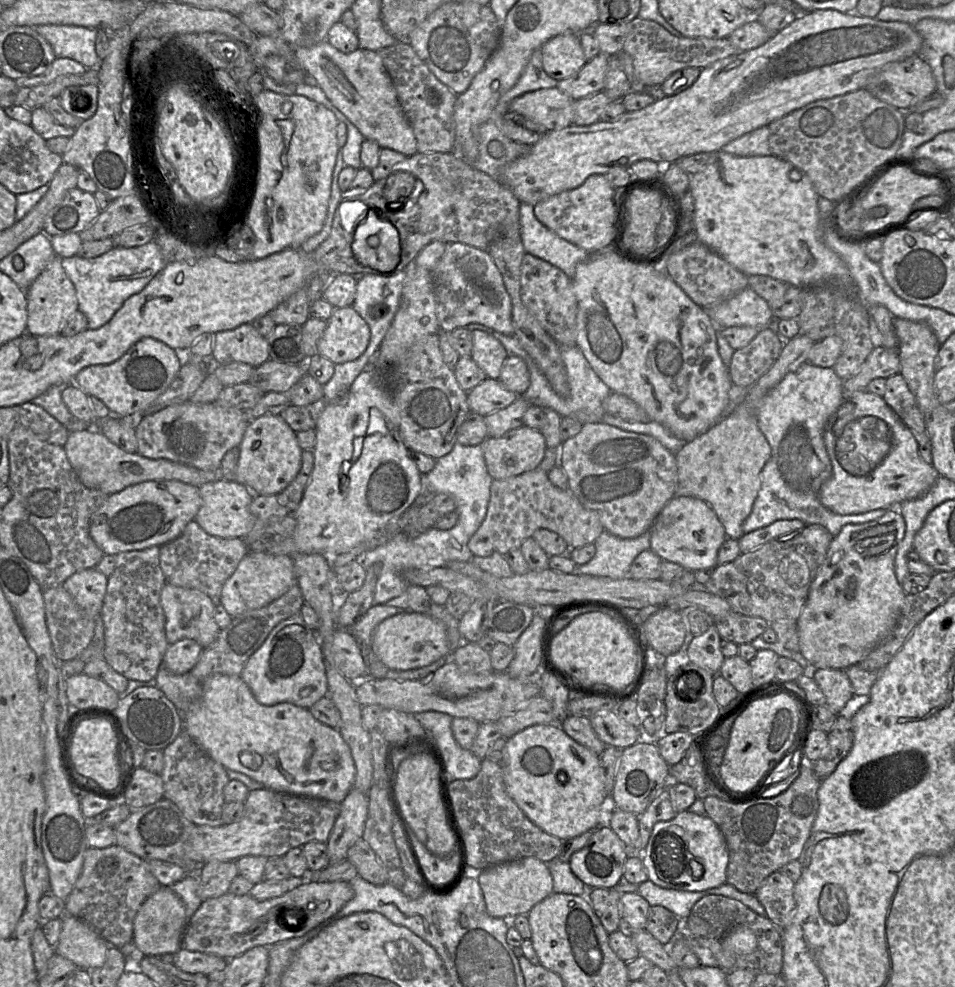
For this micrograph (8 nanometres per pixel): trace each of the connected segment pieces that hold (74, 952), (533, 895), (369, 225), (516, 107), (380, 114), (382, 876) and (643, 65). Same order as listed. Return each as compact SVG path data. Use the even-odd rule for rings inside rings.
M62 916L62 929L55 953L72 961L79 969L91 971L104 965L108 943L84 921Z
M534 857L493 865L476 872L476 878L487 912L496 918L511 920L517 915L528 914L535 905L553 893L553 878L548 864Z
M368 211L366 218L356 227L351 248L360 264L381 272L393 271L400 261L398 230L391 222L380 218L375 211Z
M557 87L539 89L514 98L508 111L518 113L551 132L572 125L574 101Z
M323 41L296 48L293 60L306 72L308 80L324 91L331 103L357 127L365 139L406 157L418 152L413 129L402 110L392 79L376 51L359 48L351 53L342 53L328 41Z
M362 837L348 850L347 860L356 867L358 875L364 880L375 885L388 883L386 869L377 858L373 849Z
M636 17L626 23L626 38L623 51L630 55L635 78L640 86L660 86L674 72L687 68L705 68L719 59L740 54L736 46L726 38L675 36L653 20Z

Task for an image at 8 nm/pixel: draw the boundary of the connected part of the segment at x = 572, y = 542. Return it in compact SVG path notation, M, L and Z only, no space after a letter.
M534 469L502 480L493 479L486 516L470 538L468 548L479 557L495 553L505 555L510 550L520 549L522 543L538 529L557 533L570 549L594 543L604 531L596 512L584 508L569 489L555 487L547 472Z

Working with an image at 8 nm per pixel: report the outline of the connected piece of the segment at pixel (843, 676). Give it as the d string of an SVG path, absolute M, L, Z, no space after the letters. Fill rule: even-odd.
M812 669L811 677L823 692L826 706L836 715L841 713L853 696L852 684L845 671L840 669Z

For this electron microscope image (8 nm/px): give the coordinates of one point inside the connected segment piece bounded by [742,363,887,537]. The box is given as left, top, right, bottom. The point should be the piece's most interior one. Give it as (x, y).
(793, 416)

